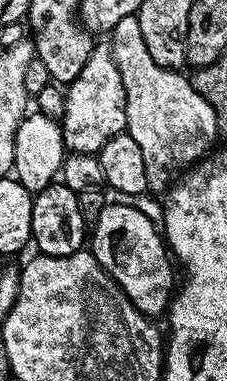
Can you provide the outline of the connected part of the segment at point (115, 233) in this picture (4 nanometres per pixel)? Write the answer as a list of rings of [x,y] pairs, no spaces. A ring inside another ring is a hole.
[[[107,202],[101,210],[101,216],[89,236],[89,251],[115,279],[138,312],[148,318],[159,318],[155,316],[168,311],[177,284],[177,272],[175,280],[175,272],[171,269],[172,257],[157,225],[149,222],[149,218],[145,218],[145,214],[130,202],[119,203],[123,204]]]

